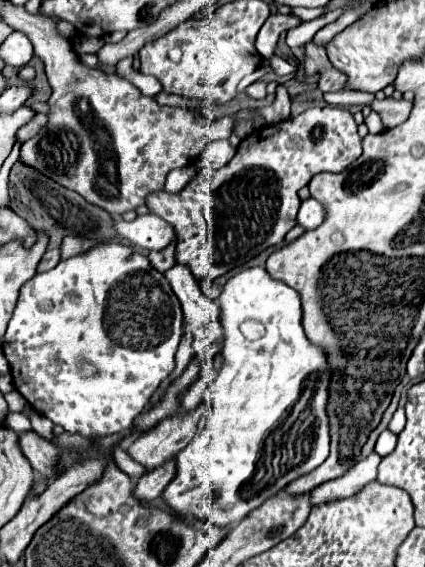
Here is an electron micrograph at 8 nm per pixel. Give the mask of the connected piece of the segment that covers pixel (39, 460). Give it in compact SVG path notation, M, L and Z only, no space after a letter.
M25 430L19 432L19 446L31 462L33 470L41 474L51 474L51 478L55 476L53 466L59 460L59 450L55 450L55 446L49 440L39 436L35 430Z

